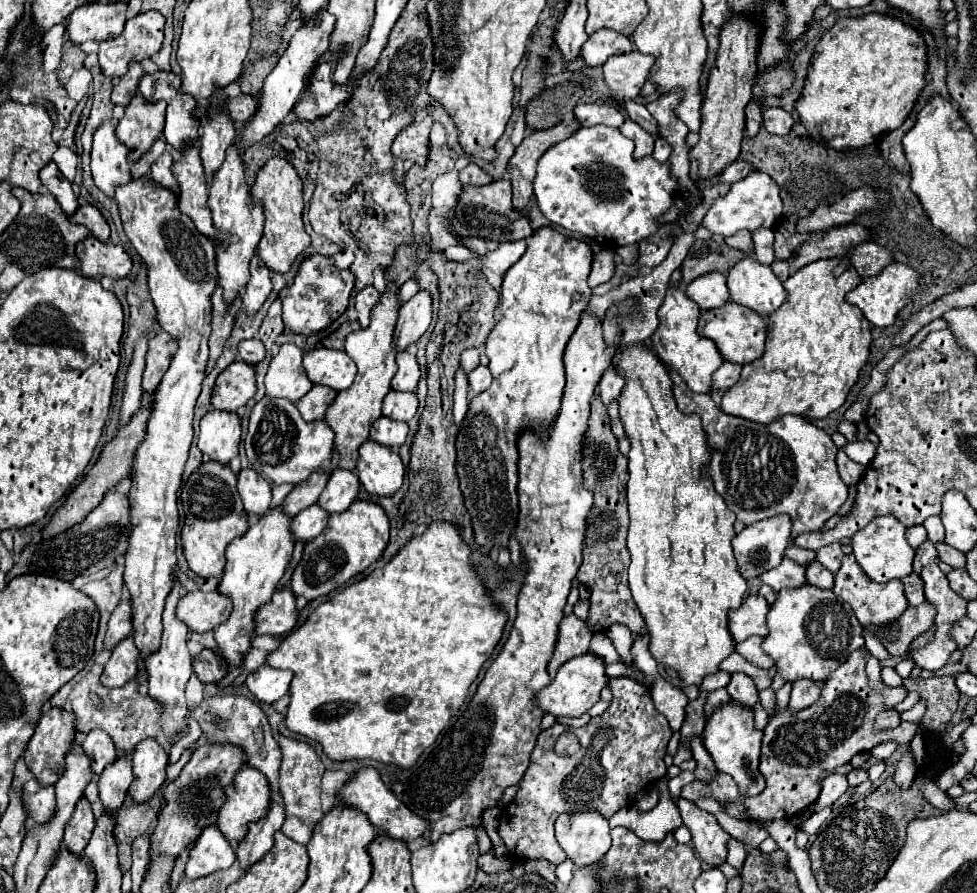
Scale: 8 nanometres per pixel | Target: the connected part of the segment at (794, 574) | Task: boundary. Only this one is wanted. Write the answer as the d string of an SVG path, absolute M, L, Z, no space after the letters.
M784 558L780 566L776 566L774 570L768 570L760 576L760 580L764 584L768 584L772 590L780 592L784 588L800 588L804 586L808 580L806 580L806 568L796 564L794 560L790 558Z

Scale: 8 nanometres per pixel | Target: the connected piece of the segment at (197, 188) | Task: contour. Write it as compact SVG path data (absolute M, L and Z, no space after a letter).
M196 144L186 150L186 154L180 154L180 160L174 162L172 172L178 180L180 186L180 196L178 196L178 208L182 214L190 216L196 228L206 234L208 238L216 238L210 210L208 210L208 184L206 176L202 170L202 162L198 156Z

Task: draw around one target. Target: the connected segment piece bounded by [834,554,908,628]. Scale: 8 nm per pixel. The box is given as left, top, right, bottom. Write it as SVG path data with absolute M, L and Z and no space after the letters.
M844 556L840 570L834 576L834 594L838 594L842 600L846 600L856 618L860 620L860 624L866 628L870 624L874 626L884 626L890 624L894 620L898 620L902 616L902 612L908 608L906 596L904 596L904 586L900 580L890 580L886 584L876 584L874 580L866 578L866 574L862 572L862 568L858 568L854 556Z

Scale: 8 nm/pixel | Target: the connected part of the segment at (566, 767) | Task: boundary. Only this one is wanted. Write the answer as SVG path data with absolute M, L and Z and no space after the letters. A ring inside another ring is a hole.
M632 676L610 678L610 690L614 694L612 704L586 726L574 730L554 724L540 732L530 766L520 780L520 790L510 806L500 814L498 834L514 860L546 858L552 864L564 862L566 852L554 836L558 814L598 810L604 818L610 818L620 808L632 806L636 794L646 784L666 774L664 756L672 730L666 716L654 708L650 690ZM568 730L578 738L580 750L572 756L558 756L554 752L556 738Z

